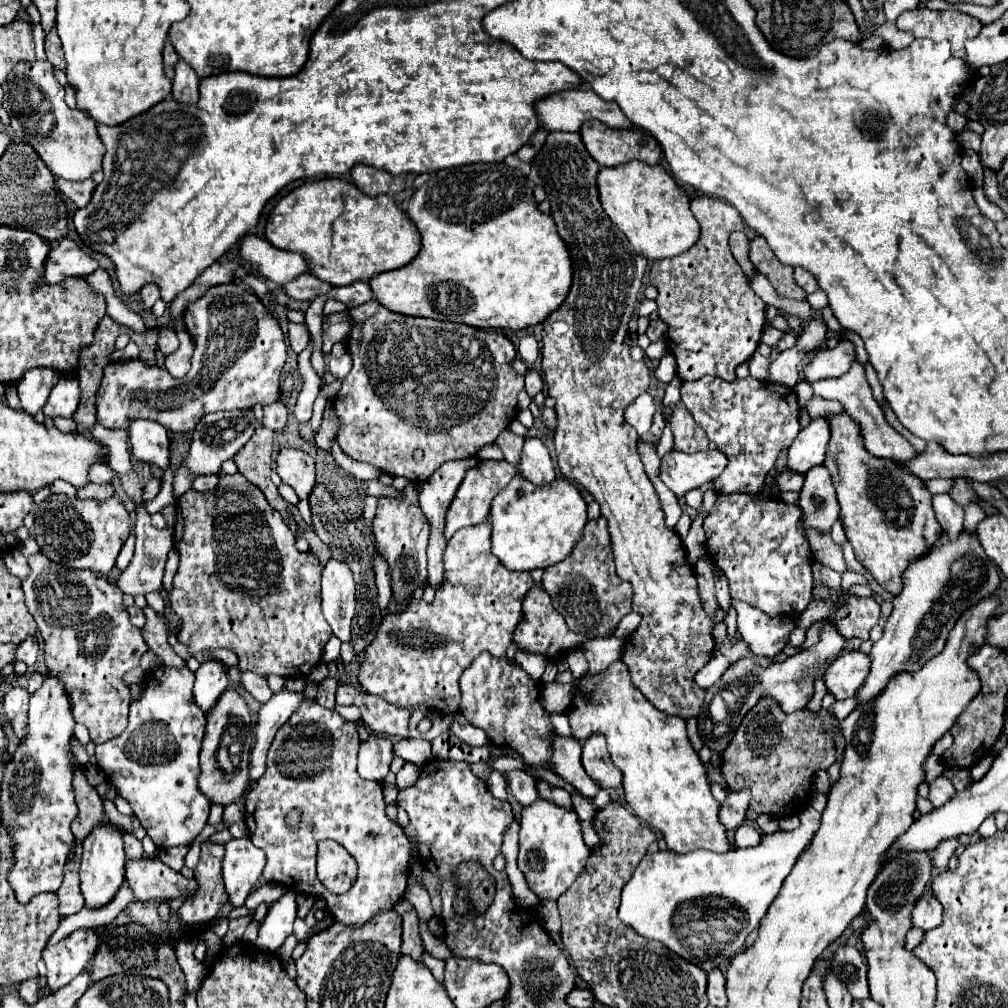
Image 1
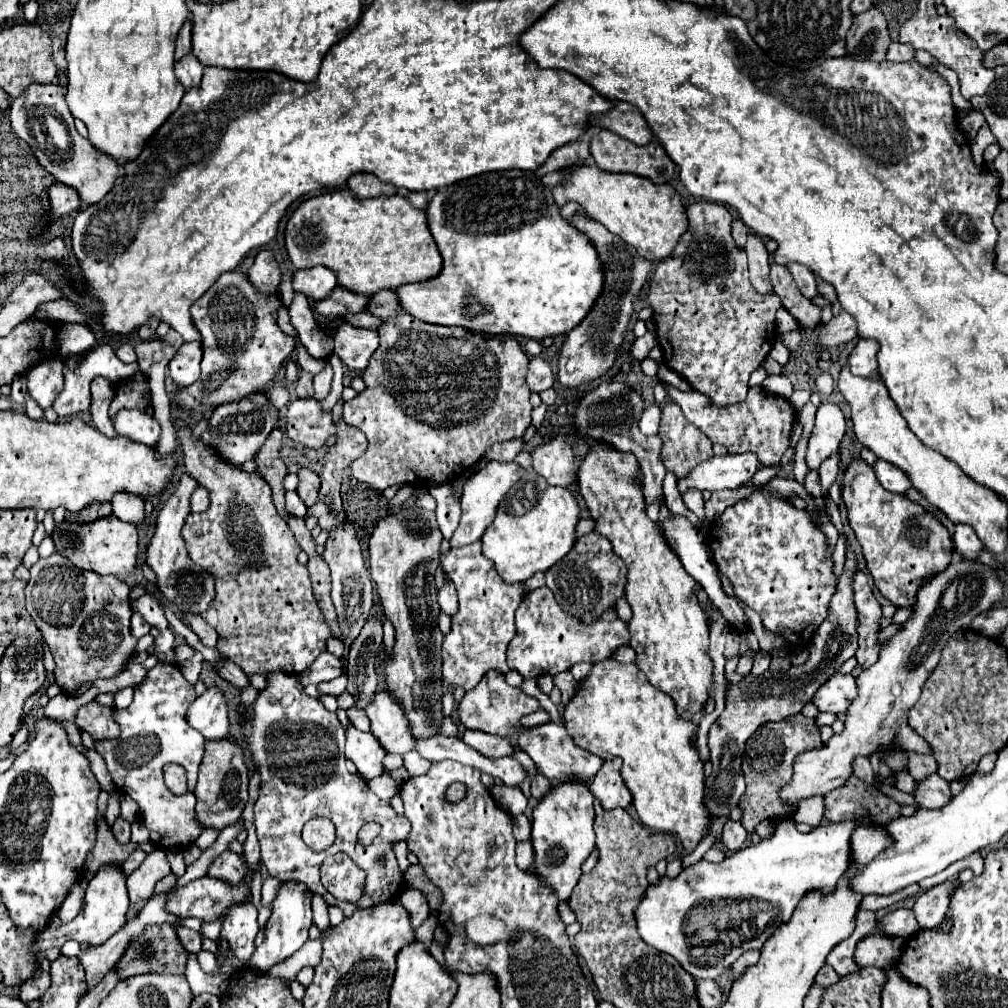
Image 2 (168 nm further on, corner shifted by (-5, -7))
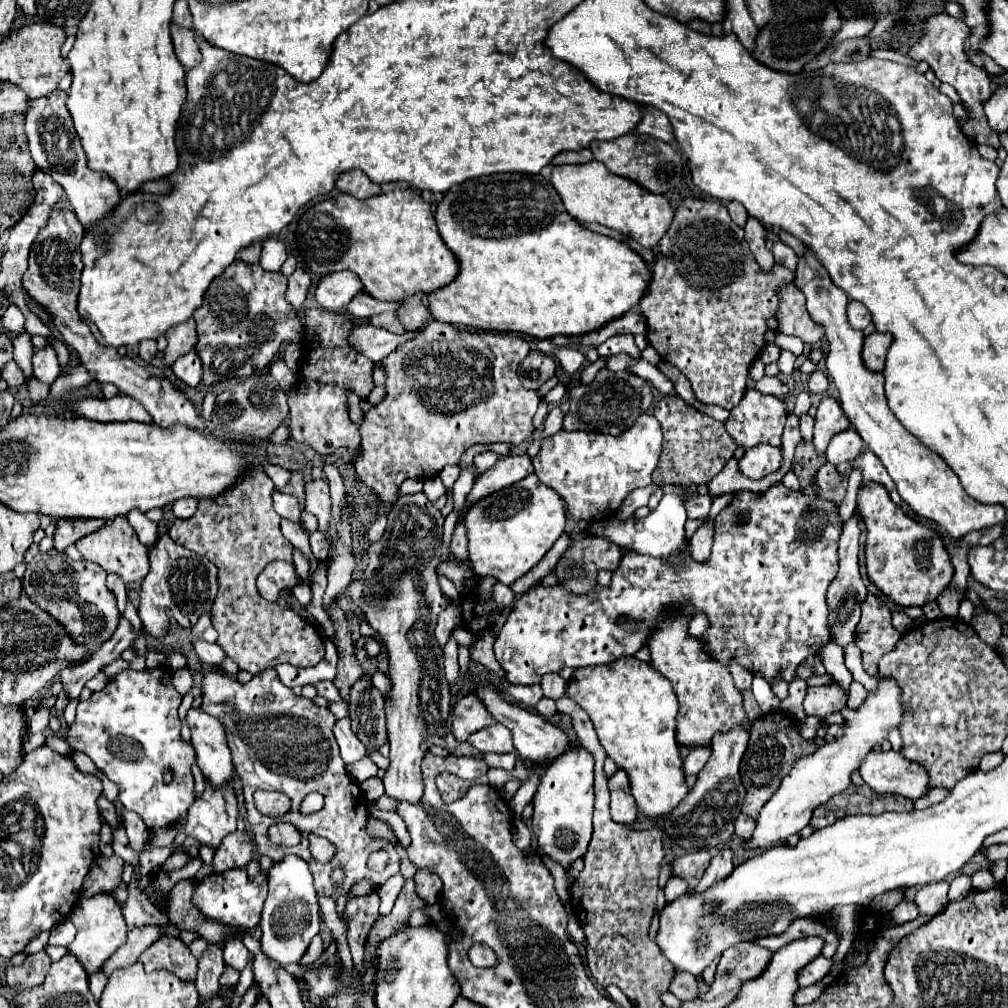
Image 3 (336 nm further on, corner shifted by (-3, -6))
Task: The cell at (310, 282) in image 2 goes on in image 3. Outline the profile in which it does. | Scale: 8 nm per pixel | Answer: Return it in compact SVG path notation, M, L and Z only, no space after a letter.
M333 272L321 278L315 296L321 308L333 312L345 312L347 304L363 292L361 280L353 272Z

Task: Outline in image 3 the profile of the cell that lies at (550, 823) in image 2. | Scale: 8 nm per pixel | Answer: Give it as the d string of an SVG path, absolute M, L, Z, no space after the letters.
M579 744L571 748L571 752L563 752L559 760L553 760L541 774L541 784L533 796L533 832L537 836L539 850L559 862L561 866L569 868L569 864L581 858L587 852L587 844L593 833L593 756Z

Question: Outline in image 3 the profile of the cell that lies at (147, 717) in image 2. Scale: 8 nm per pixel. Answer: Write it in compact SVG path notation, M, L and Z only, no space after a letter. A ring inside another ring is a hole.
M131 668L113 676L103 690L93 692L89 700L79 702L75 722L67 728L67 744L71 750L85 752L93 764L119 788L119 802L137 812L151 832L167 828L181 818L185 818L189 806L193 804L193 774L191 764L195 762L195 750L181 738L181 720L177 716L177 708L181 704L179 692L171 684L171 670L153 668L135 672ZM165 770L173 772L173 780L165 782Z

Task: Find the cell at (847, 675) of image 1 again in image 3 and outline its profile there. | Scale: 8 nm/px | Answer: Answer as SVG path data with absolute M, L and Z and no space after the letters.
M837 684L831 686L809 686L803 708L807 716L827 716L839 712L847 704L847 692L841 690Z

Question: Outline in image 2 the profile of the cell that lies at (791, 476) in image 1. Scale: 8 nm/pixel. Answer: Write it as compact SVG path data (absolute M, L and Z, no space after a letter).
M809 471L809 473L807 473L803 487L805 487L807 493L811 493L811 495L815 495L815 497L821 495L821 487L819 487L819 475L817 475L817 471Z

